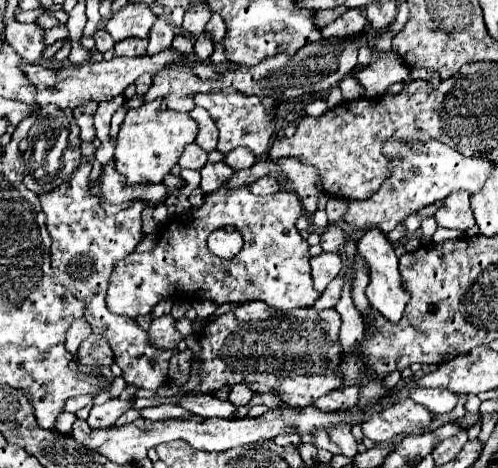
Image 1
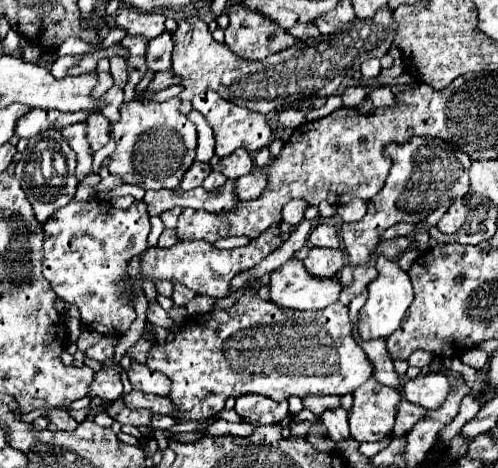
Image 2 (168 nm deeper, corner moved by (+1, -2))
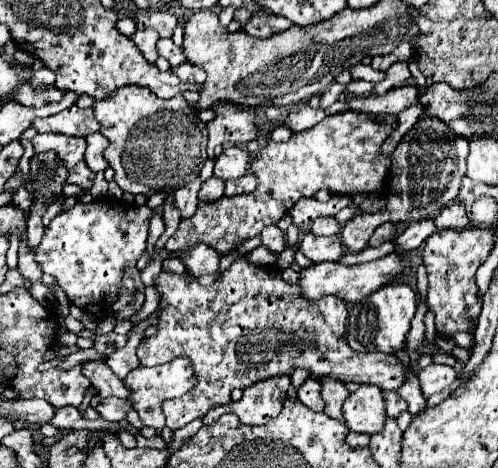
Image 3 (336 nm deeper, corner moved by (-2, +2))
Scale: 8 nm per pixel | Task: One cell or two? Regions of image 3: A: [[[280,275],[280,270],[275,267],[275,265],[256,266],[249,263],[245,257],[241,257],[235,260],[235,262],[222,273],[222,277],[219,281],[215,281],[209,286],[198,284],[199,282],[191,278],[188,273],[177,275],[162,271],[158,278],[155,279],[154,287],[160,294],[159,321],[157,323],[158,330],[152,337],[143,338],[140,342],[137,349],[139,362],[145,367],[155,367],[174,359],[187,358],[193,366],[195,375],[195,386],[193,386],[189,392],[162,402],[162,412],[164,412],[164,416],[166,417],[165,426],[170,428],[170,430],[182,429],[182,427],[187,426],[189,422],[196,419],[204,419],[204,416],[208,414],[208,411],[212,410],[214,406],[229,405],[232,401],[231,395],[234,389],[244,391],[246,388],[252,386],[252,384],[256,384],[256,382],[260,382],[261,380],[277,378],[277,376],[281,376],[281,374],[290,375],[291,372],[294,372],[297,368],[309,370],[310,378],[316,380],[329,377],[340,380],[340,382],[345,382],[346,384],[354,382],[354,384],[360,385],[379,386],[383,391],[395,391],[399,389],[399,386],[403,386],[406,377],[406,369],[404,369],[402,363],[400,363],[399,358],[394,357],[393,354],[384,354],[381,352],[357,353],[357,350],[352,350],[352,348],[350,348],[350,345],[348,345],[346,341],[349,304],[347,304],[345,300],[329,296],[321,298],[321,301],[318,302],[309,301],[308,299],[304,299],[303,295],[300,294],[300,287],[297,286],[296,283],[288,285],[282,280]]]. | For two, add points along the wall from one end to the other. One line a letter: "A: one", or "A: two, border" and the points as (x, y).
A: one

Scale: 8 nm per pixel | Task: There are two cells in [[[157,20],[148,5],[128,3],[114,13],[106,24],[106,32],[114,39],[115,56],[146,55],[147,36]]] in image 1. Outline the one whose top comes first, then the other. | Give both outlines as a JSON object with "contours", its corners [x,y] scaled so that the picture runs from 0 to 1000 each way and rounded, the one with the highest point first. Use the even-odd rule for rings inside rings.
{"contours":[[[[257,6],[219,38],[211,64],[229,90],[243,90],[261,79],[295,81],[313,43],[315,36],[297,11]]],[[[267,81],[243,85],[243,90],[231,90],[229,115],[231,120],[285,120],[293,118],[297,100],[295,81]]]]}

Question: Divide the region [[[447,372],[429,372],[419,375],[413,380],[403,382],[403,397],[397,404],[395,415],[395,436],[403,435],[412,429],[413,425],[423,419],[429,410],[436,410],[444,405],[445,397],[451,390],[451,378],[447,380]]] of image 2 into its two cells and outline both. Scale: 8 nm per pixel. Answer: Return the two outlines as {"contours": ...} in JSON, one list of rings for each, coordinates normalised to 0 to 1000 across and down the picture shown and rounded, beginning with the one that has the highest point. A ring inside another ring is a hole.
{"contours":[[[[861,795],[861,799],[841,801],[829,812],[809,816],[809,848],[829,865],[847,874],[876,876],[892,865],[894,848],[906,833],[906,808],[898,812],[898,795]]],[[[807,848],[803,861],[797,863],[797,887],[793,887],[787,923],[793,923],[793,932],[821,925],[829,908],[849,895],[857,880],[855,874],[829,865],[829,861]]]]}

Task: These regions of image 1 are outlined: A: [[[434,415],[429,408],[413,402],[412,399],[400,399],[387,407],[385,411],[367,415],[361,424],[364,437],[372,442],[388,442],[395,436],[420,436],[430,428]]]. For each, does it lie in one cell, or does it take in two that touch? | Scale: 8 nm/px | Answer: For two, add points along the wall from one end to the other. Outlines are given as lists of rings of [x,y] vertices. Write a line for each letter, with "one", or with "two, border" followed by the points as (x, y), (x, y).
A: one

